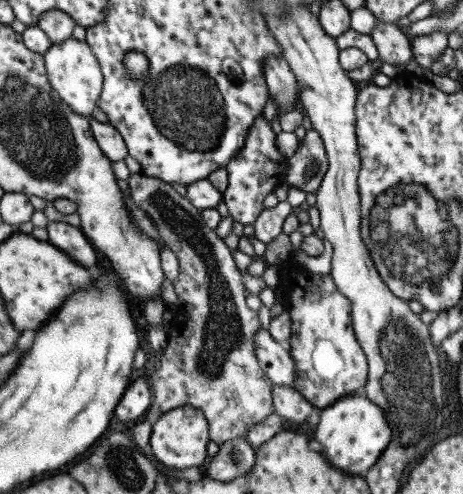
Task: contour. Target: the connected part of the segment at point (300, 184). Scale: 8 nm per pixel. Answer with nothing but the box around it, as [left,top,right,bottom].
[283,129,327,194]

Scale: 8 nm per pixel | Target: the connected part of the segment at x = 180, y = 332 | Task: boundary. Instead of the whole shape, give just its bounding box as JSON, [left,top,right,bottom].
[126,173,274,446]

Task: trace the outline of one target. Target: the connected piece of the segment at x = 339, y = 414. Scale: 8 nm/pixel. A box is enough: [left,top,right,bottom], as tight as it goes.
[314,391,391,476]

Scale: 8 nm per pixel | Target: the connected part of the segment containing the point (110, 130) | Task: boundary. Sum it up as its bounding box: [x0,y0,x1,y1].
[88,116,129,164]

